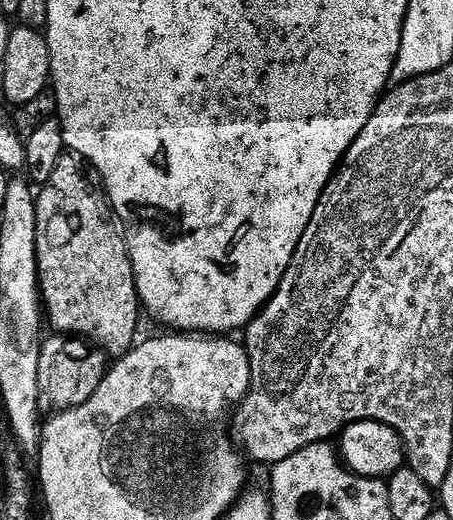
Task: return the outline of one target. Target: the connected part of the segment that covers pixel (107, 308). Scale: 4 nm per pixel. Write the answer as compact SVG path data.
M74 155L59 157L57 167L53 167L49 179L42 182L40 189L43 190L38 190L35 198L37 211L35 254L39 268L41 309L45 314L45 321L56 329L54 331L56 334L82 339L96 350L105 353L108 358L118 359L124 357L133 347L133 342L136 340L135 328L139 325L139 317L141 318L141 306L135 290L135 276L127 254L127 245L123 241L123 233L113 224L104 202L102 200L99 202L95 198L95 193L91 190L82 168L84 169L84 166L80 158Z

